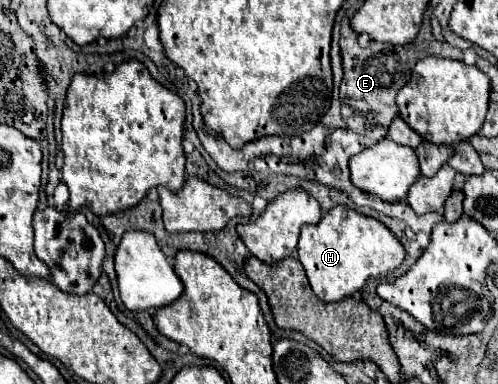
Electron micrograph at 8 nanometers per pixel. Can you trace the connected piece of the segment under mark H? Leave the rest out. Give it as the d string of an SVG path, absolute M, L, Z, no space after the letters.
M335 206L319 224L301 228L297 254L313 294L323 302L335 302L361 290L369 278L395 270L405 258L405 248L379 220L361 216L347 206Z

